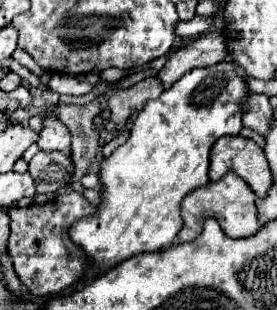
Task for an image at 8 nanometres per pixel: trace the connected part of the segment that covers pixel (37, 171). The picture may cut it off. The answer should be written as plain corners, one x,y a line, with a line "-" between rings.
39,151
29,161
29,173
35,179
37,193
55,193
59,187
71,183
73,163
61,151

